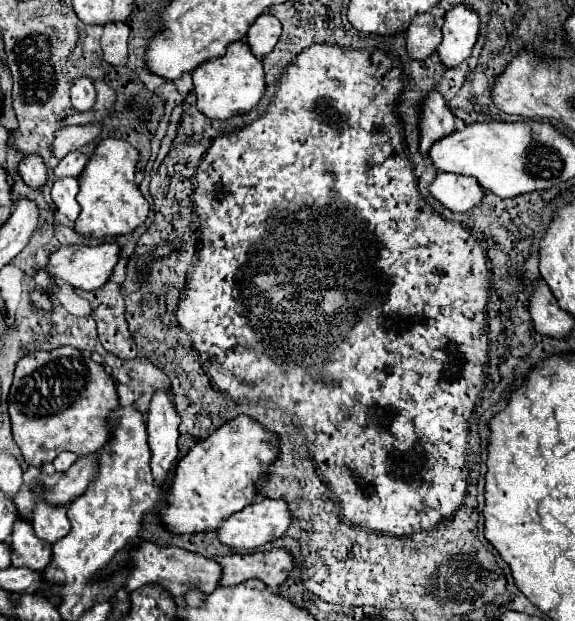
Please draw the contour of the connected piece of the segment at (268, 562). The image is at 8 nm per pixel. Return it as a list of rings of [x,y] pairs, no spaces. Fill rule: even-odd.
[[[271,549],[247,555],[227,555],[215,557],[223,567],[223,583],[239,585],[247,579],[261,579],[269,587],[279,587],[287,581],[289,573],[295,569],[295,557],[287,549]]]

